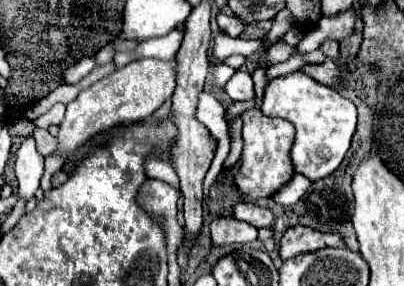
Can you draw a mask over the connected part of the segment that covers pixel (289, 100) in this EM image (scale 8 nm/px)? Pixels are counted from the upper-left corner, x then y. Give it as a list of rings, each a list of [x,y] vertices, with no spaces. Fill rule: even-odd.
[[[299,71],[285,77],[277,77],[267,83],[261,111],[267,117],[281,117],[295,125],[291,161],[295,171],[305,175],[309,181],[319,181],[331,175],[341,165],[357,125],[355,105],[347,97]]]

